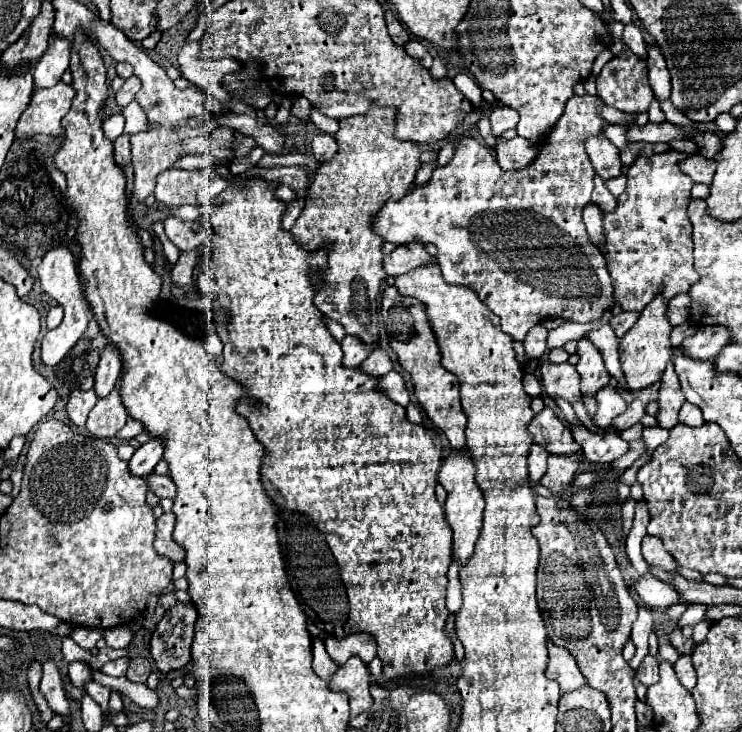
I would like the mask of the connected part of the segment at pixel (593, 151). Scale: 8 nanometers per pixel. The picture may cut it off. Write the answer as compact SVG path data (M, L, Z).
M605 137L605 139L589 139L585 145L589 151L589 159L597 171L597 175L603 181L609 181L613 177L621 175L623 163L619 157L619 149Z

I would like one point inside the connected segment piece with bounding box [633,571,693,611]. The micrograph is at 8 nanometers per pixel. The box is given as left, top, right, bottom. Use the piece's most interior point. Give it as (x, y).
(657, 595)

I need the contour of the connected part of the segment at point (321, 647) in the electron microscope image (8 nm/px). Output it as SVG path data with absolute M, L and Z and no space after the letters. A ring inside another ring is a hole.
M313 639L313 671L321 679L329 681L329 675L333 675L335 669L337 669L337 663L329 657L325 643L321 639Z

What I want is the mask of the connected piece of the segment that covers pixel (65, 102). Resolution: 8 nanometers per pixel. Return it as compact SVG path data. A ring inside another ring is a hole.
M63 81L49 89L35 89L29 107L23 111L15 127L19 141L29 141L33 135L45 133L51 137L63 135L61 119L69 113L75 89Z

